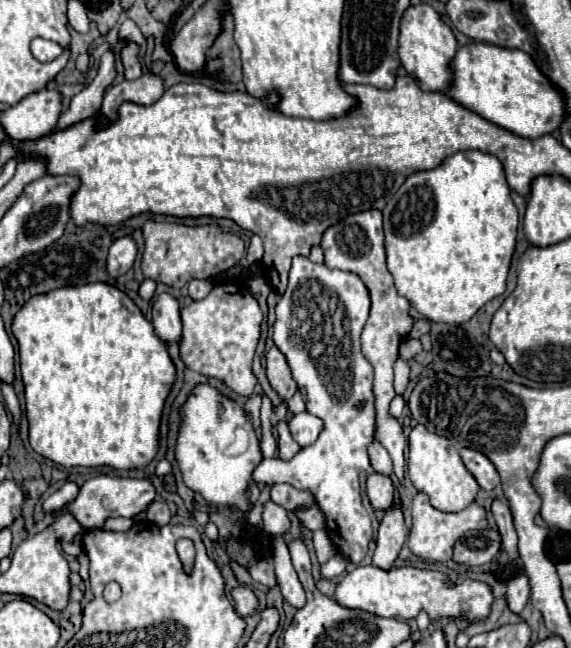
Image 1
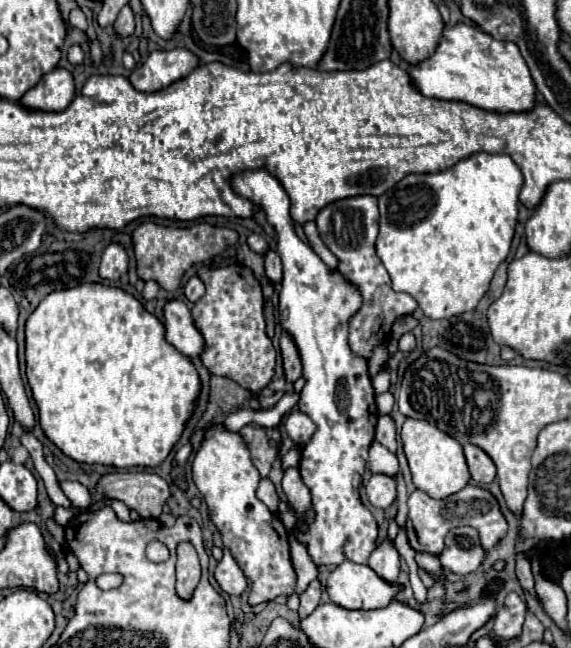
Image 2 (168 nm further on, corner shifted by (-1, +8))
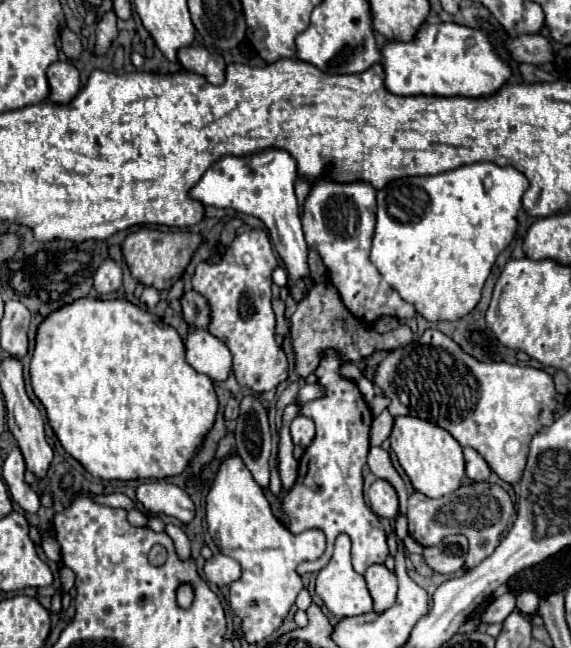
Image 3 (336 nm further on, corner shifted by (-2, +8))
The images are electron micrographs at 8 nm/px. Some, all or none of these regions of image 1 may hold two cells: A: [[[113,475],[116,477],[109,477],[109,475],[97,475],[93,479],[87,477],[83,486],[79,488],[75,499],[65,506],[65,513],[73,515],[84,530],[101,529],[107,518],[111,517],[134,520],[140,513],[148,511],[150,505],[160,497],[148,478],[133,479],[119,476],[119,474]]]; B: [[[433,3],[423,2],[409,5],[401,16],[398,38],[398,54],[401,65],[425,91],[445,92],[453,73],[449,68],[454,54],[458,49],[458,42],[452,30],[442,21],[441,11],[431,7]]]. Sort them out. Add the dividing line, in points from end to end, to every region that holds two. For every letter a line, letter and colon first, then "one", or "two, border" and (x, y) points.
A: one
B: one

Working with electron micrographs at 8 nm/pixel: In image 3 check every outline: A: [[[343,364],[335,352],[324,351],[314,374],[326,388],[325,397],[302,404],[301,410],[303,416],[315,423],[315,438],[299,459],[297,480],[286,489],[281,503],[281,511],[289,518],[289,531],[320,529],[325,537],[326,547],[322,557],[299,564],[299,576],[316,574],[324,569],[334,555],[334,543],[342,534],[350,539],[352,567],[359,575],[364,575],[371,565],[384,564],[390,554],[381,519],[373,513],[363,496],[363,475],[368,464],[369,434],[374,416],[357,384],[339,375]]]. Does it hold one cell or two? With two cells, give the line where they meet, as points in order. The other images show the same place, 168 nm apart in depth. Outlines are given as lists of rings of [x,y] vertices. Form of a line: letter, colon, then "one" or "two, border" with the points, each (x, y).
A: one

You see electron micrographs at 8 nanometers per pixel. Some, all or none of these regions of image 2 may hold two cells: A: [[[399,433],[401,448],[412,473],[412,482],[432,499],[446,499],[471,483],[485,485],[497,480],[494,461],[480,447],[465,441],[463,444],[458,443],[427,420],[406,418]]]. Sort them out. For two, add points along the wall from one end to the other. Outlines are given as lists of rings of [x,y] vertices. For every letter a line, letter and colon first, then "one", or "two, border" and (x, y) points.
A: two, border (463, 444), (462, 451), (472, 482)

